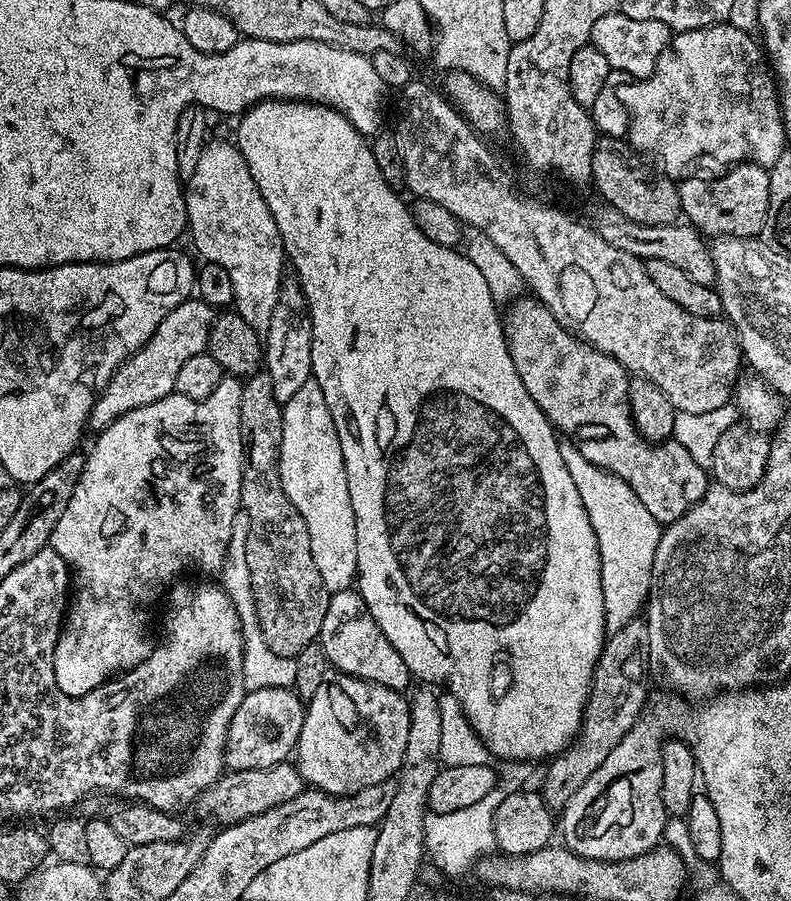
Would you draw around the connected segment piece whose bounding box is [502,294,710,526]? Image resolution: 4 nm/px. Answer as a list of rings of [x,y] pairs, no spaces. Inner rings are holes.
[[[524,294],[511,301],[503,313],[504,337],[510,350],[510,358],[514,358],[514,370],[518,370],[518,378],[522,378],[522,386],[530,390],[530,398],[538,402],[538,406],[546,414],[546,418],[557,433],[571,438],[580,447],[582,458],[586,462],[594,462],[602,470],[622,478],[634,494],[638,494],[638,502],[654,514],[661,526],[672,524],[686,510],[690,510],[706,494],[710,483],[709,473],[690,456],[685,446],[673,438],[653,442],[634,426],[634,418],[628,401],[628,381],[630,373],[627,368],[610,354],[598,350],[580,339],[575,332],[567,329],[550,309],[531,295]]]

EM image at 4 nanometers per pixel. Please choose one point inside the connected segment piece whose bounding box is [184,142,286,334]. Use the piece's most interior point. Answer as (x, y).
(231, 224)

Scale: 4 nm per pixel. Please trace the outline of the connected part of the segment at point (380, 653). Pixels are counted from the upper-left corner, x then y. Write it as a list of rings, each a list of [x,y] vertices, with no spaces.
[[[359,591],[334,592],[329,595],[326,606],[326,618],[322,618],[322,630],[318,642],[326,654],[329,665],[337,672],[345,672],[347,676],[356,676],[360,680],[369,680],[375,684],[386,686],[390,690],[403,693],[414,677],[408,671],[406,662],[402,662],[402,654],[390,646],[386,634],[374,622],[369,614],[366,602]]]

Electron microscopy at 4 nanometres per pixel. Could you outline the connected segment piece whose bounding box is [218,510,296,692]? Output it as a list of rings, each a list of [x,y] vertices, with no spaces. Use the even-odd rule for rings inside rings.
[[[242,510],[234,518],[234,530],[230,534],[230,546],[226,558],[218,573],[219,583],[230,598],[234,610],[240,619],[244,653],[242,654],[242,678],[247,691],[263,688],[292,688],[294,685],[295,659],[291,656],[274,654],[266,637],[262,635],[262,626],[258,622],[258,610],[254,606],[254,590],[250,586],[250,565],[246,563],[246,534],[250,534],[250,518]]]

